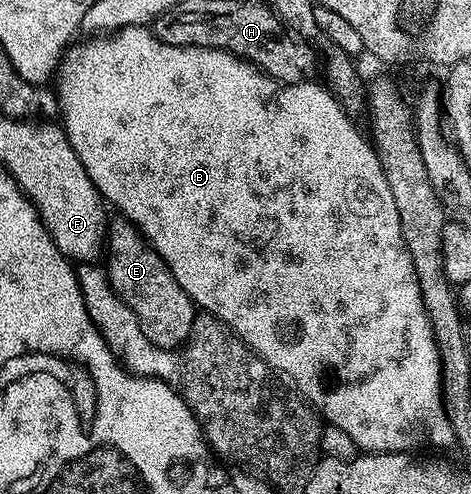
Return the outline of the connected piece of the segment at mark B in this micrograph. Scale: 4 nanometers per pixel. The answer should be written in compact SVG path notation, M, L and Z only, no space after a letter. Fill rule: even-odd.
M147 26L143 27L124 27L121 31L113 31L103 37L88 37L83 40L85 43L79 41L73 42L68 50L64 52L59 66L56 68L54 76L54 84L56 83L56 99L60 102L60 115L64 118L62 122L62 130L68 136L70 145L73 146L74 153L77 154L78 161L85 166L86 173L89 174L90 181L94 183L100 191L100 195L104 201L107 201L111 206L116 206L121 216L129 219L130 222L140 230L141 235L148 240L148 244L159 253L162 261L170 269L170 273L174 277L174 281L184 283L184 287L188 287L188 291L192 291L192 295L196 295L196 299L200 299L200 303L204 303L204 307L212 307L212 311L216 311L216 315L224 315L224 319L228 319L228 323L232 323L238 331L252 346L256 347L257 351L263 351L264 355L276 364L280 370L285 370L287 376L292 380L297 389L302 388L302 359L306 359L306 369L310 363L310 351L324 351L326 347L318 347L318 345L348 345L348 347L328 347L326 353L334 353L334 363L338 361L348 361L352 357L354 363L362 365L362 385L366 385L364 389L372 391L370 401L364 403L362 407L356 407L356 411L327 411L324 414L325 420L329 424L332 423L337 427L335 430L341 436L345 435L354 446L360 447L361 452L375 453L377 455L385 455L386 453L394 453L399 451L401 453L419 452L429 445L429 443L448 443L451 439L449 434L448 423L445 423L444 416L440 415L441 409L444 407L444 397L440 390L440 350L436 344L436 338L432 332L432 322L424 308L424 301L422 293L420 292L420 279L416 276L416 269L414 261L410 257L410 253L404 244L402 237L402 225L398 217L398 205L394 205L394 193L390 193L390 185L384 176L384 166L380 164L380 156L376 154L375 148L371 142L360 133L359 129L355 127L354 119L344 111L344 107L332 95L331 90L327 86L321 85L319 87L316 81L309 81L307 83L285 83L278 85L275 79L265 75L264 72L259 71L254 64L249 63L247 59L240 59L237 55L232 55L229 51L219 51L217 47L179 47L174 44L163 43L157 37L152 29ZM282 321L290 321L295 323L298 327L298 335L296 339L282 341L282 331L280 329Z

